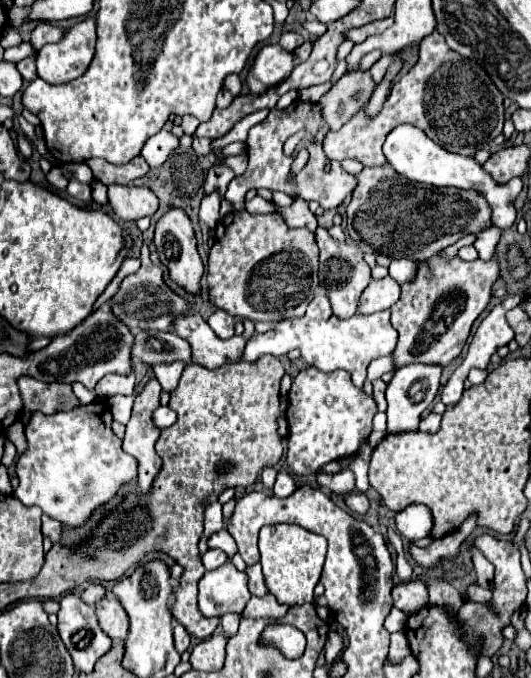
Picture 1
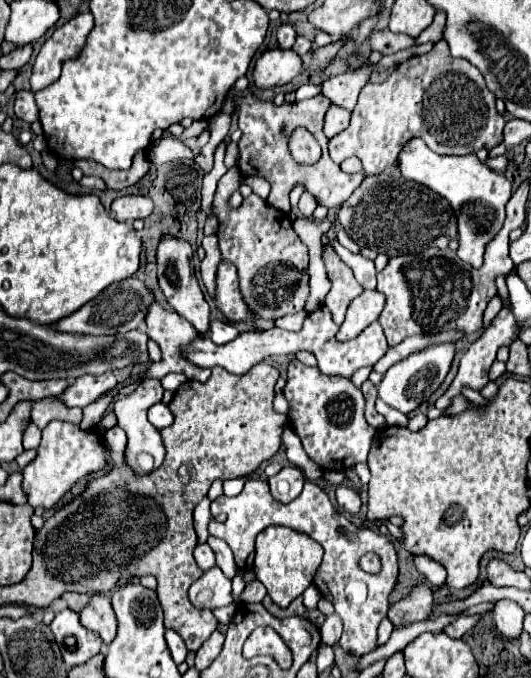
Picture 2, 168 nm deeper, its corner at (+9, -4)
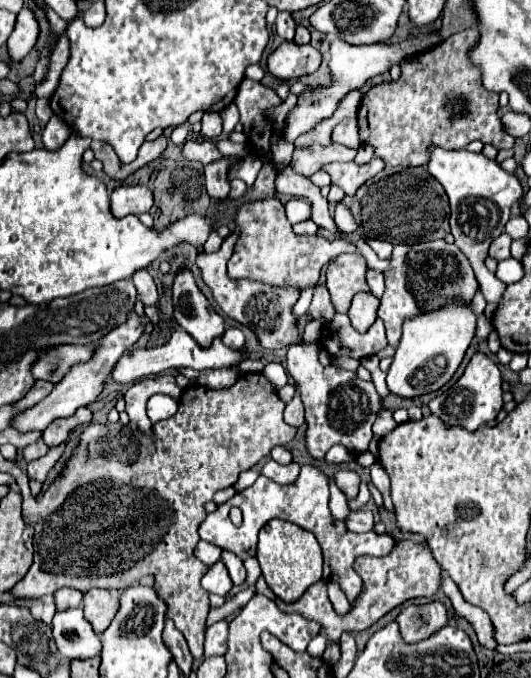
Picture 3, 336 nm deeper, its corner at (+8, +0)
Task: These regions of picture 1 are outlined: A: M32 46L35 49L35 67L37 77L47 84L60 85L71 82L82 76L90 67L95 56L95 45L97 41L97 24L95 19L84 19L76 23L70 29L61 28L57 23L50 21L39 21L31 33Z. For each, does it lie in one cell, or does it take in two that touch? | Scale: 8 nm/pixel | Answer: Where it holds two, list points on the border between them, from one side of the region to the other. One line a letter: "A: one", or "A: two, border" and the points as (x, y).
A: two, border (68, 29), (60, 39), (44, 43), (35, 51)

